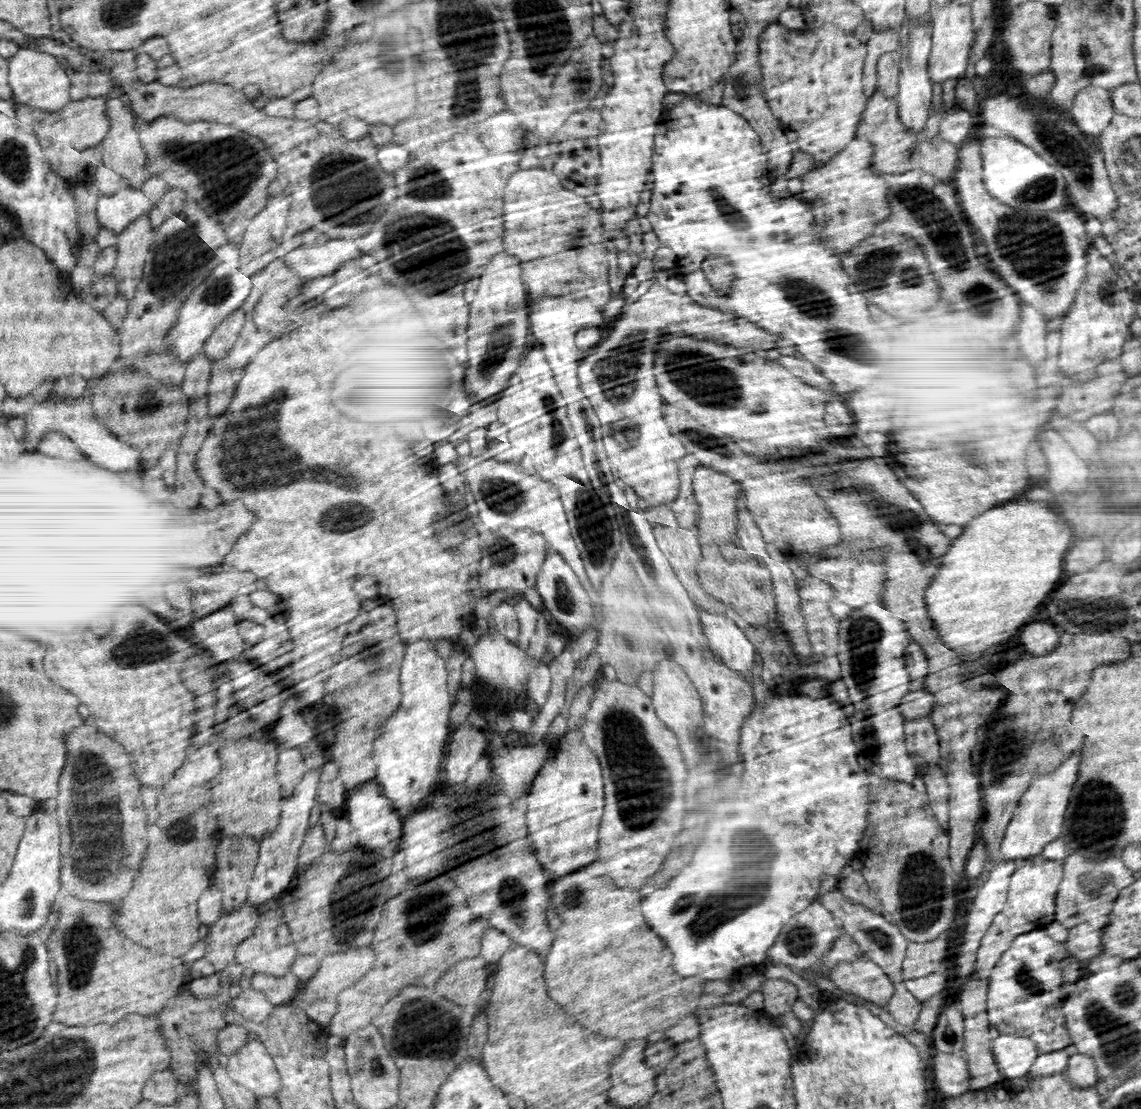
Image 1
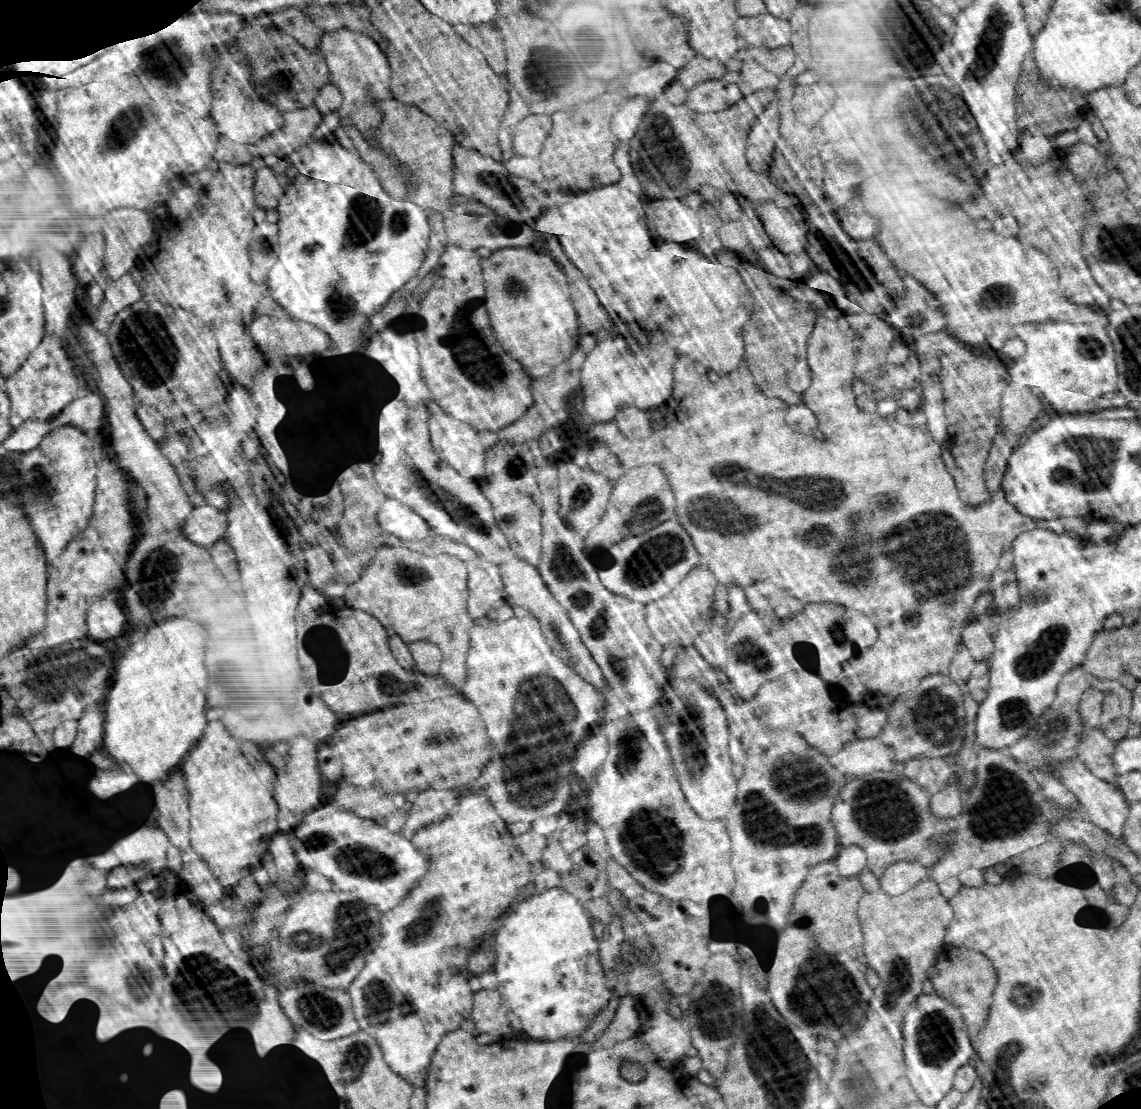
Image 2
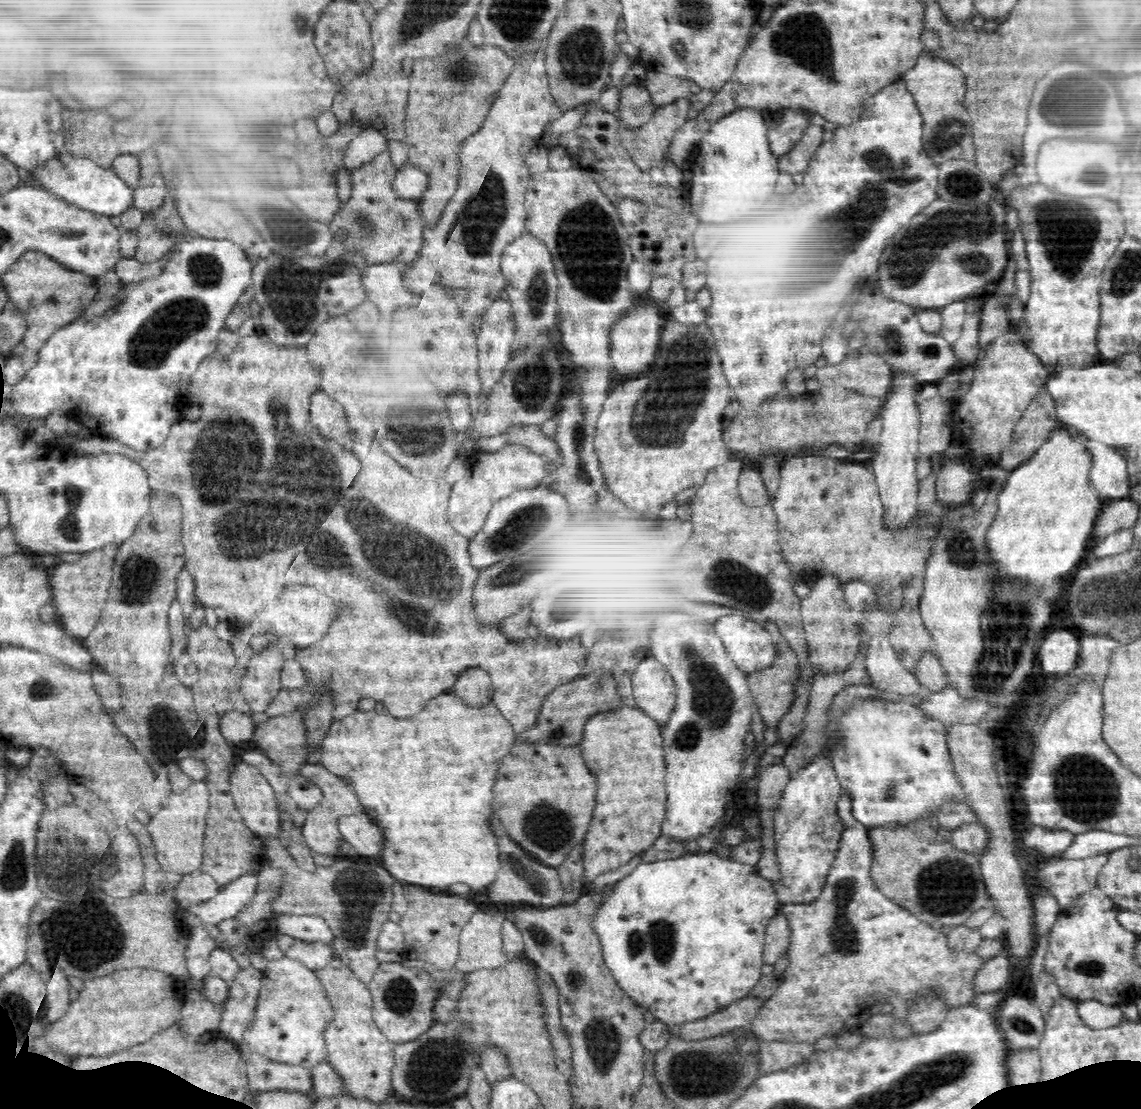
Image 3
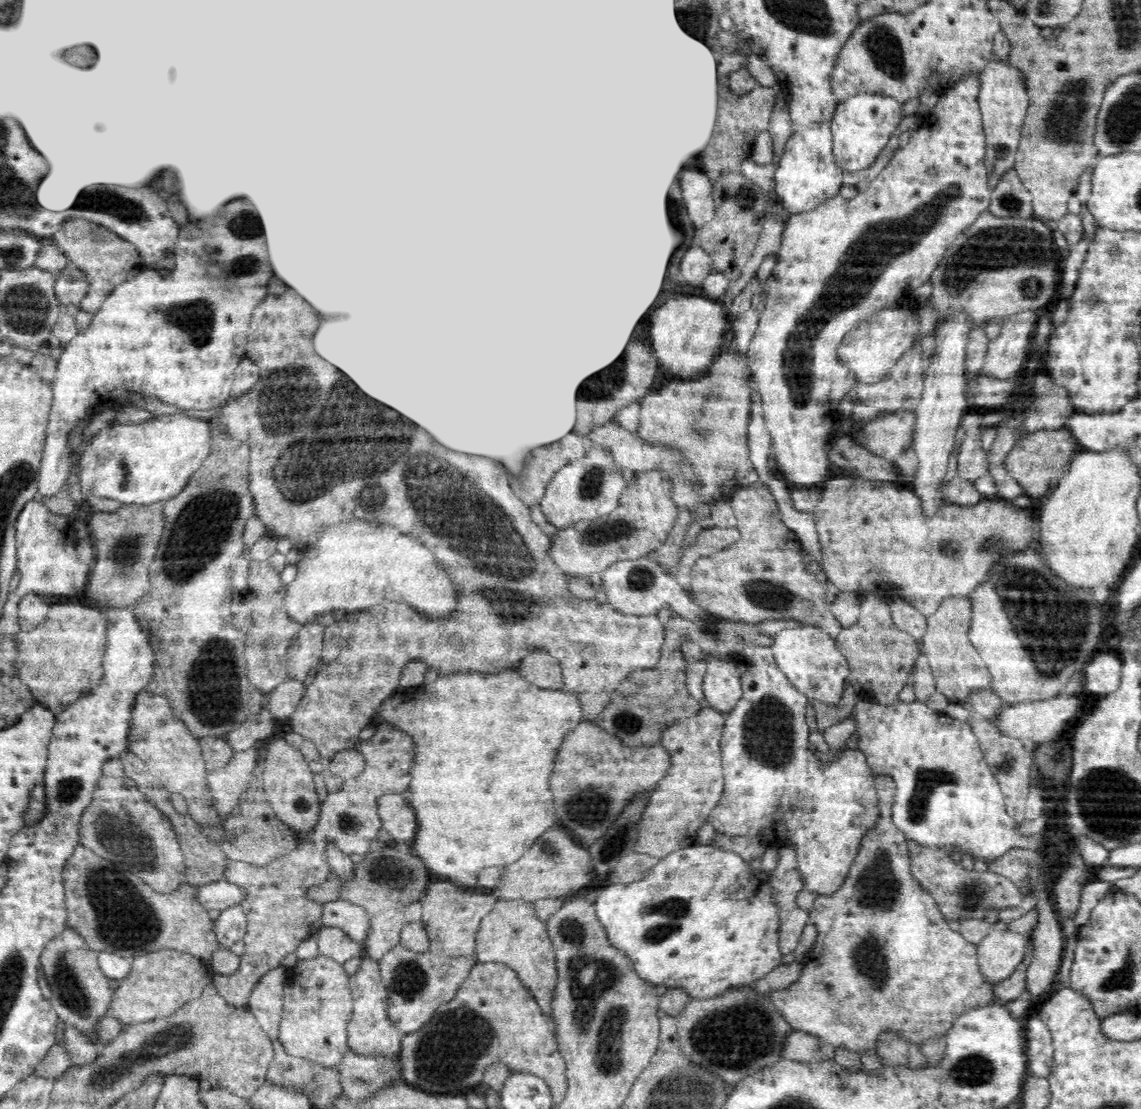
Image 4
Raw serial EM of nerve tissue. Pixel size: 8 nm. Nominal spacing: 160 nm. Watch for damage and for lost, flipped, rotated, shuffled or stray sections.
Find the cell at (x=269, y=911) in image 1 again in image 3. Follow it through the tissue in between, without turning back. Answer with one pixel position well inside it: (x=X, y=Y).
(x=303, y=928)

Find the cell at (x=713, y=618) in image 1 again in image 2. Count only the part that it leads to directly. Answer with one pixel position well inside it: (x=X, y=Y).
(x=398, y=521)

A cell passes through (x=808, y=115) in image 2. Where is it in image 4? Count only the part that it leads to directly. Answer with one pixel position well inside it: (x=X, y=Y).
(x=281, y=915)

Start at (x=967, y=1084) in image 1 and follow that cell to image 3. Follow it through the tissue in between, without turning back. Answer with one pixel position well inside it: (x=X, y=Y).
(x=1026, y=1068)

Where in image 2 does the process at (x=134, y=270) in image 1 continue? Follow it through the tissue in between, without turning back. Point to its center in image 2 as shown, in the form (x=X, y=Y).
(x=1095, y=751)

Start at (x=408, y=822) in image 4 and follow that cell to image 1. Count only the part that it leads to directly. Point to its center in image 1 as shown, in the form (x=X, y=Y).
(x=377, y=825)

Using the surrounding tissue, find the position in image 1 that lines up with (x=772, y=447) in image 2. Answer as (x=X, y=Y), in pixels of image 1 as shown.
(x=395, y=567)

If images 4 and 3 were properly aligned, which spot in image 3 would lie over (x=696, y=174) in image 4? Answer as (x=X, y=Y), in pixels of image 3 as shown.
(x=614, y=190)

